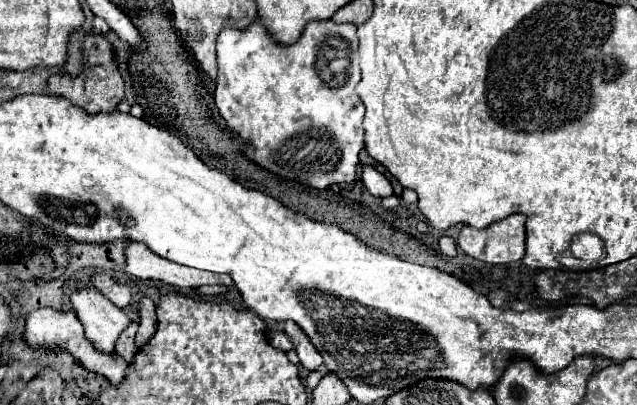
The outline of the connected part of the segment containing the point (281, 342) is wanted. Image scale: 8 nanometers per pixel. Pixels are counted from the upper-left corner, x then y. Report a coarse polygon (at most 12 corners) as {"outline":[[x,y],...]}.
{"outline":[[270,329],[270,345],[290,351],[292,341],[284,331]]}

